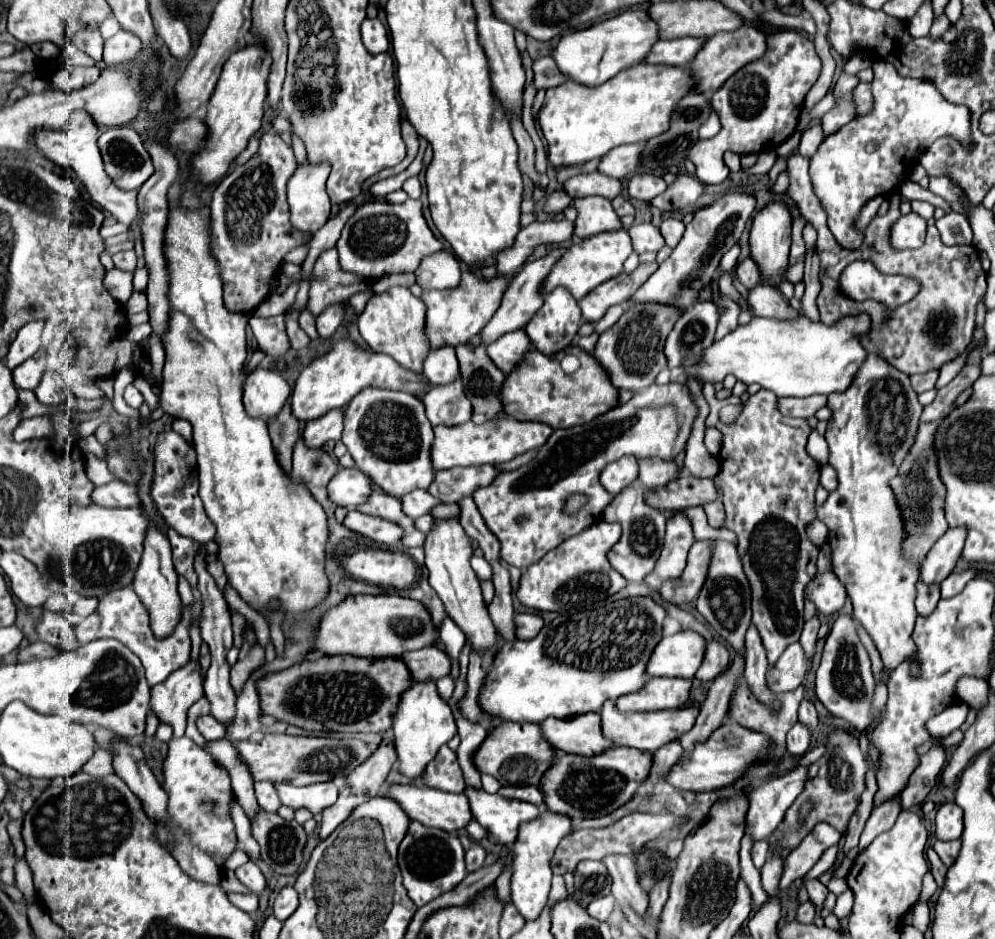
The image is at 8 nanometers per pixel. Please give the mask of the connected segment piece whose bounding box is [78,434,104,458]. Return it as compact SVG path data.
M90 434L90 436L88 436L88 438L84 438L84 440L80 440L80 442L78 442L78 446L82 448L82 452L92 452L92 454L96 454L96 456L104 458L104 446L96 440L96 436L94 436L94 434Z

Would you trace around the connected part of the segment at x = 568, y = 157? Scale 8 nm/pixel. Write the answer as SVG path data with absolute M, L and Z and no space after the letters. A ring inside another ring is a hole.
M644 62L620 72L618 76L596 88L576 84L574 80L564 82L556 88L548 88L538 118L544 138L548 140L548 160L554 166L576 166L592 158L600 158L604 156L604 152L610 152L612 148L618 148L622 144L650 140L652 136L658 136L660 132L668 130L672 108L676 108L676 100L680 100L680 96L690 92L694 92L694 76L692 72L688 72L688 68L668 68L664 64L644 64Z

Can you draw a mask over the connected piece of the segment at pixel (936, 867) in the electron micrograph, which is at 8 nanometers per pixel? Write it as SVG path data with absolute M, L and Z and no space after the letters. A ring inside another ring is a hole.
M928 848L928 862L930 862L930 870L932 870L932 874L934 874L934 880L936 880L936 884L942 888L942 884L944 884L944 874L946 874L946 866L944 866L944 862L940 860L940 856L936 854L936 850L934 848Z

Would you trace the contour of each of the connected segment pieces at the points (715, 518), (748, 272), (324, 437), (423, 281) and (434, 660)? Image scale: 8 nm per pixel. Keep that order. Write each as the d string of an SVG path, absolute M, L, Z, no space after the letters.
M718 494L716 500L704 504L704 512L708 516L708 522L710 526L714 528L720 528L720 524L724 522L724 506L722 506L722 494Z
M744 258L744 260L738 264L736 272L738 272L740 282L742 282L746 288L756 286L756 284L758 284L758 280L760 280L760 268L758 268L758 266L756 266L756 262L754 262L754 260L750 260L750 258Z
M330 410L318 420L312 420L306 424L302 440L308 448L322 448L324 442L328 440L340 440L342 434L342 420L344 420L344 410Z
M448 250L426 256L416 270L416 282L422 288L438 288L438 290L458 286L460 282L458 258Z
M436 646L406 652L402 660L410 668L412 680L416 682L428 682L428 680L436 682L440 676L448 676L452 668L448 654Z

